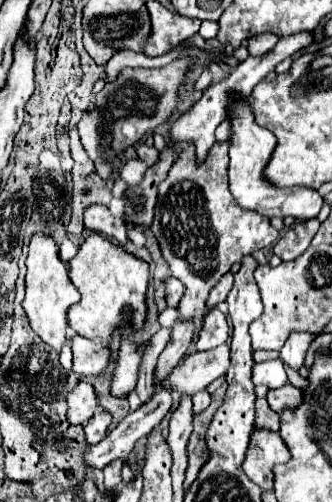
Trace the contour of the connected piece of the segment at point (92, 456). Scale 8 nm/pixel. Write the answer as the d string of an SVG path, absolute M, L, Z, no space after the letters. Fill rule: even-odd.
M158 388L150 402L130 412L108 436L86 452L86 462L94 468L104 468L112 460L126 460L136 440L151 432L170 411L172 394L168 388Z

